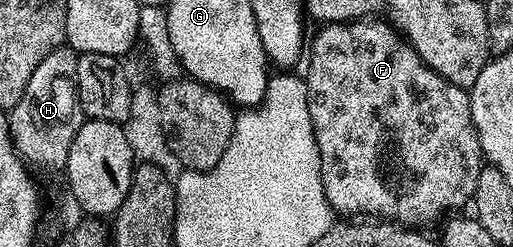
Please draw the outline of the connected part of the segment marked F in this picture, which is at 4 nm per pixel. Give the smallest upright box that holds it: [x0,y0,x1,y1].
[305,19,485,227]

